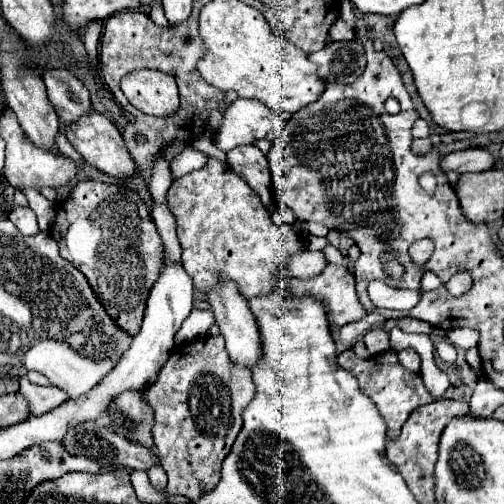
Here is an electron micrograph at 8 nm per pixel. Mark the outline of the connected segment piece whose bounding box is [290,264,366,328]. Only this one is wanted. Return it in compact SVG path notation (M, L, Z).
M328 264L322 274L310 280L290 280L290 294L312 296L322 302L328 312L330 324L336 328L342 328L344 324L362 320L366 316L366 310L362 308L354 288L354 276L348 272L348 268L336 264Z

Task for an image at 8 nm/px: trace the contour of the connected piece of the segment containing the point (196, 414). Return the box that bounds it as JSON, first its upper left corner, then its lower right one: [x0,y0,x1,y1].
[144,336,256,500]

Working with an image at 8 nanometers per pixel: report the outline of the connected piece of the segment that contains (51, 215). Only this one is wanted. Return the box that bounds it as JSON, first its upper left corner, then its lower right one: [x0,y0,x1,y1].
[24,188,58,230]

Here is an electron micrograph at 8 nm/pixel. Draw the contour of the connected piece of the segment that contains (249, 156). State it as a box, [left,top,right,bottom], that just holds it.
[226,146,276,210]

